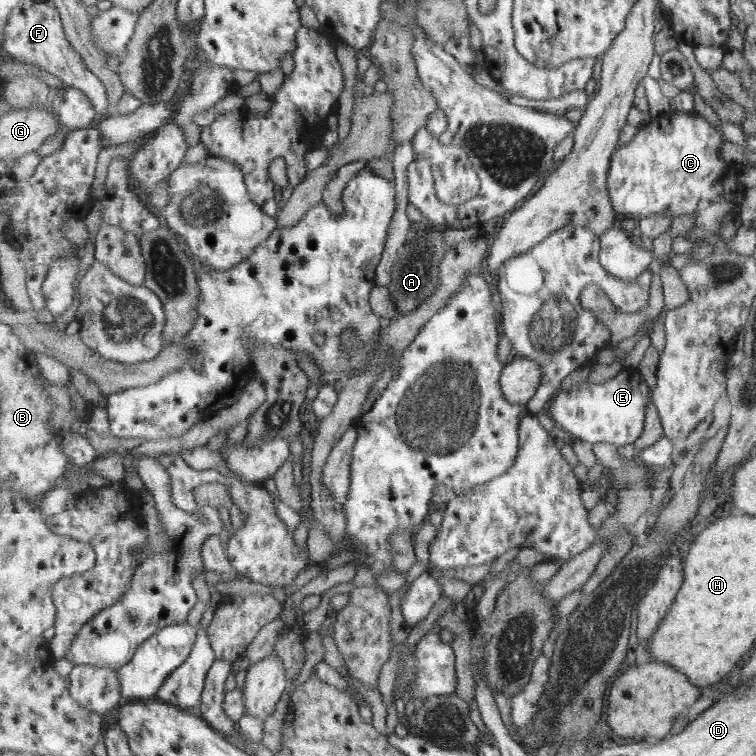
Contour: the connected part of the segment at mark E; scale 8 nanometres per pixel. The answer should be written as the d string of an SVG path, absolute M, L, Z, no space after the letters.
M623 368L617 375L602 383L586 381L576 389L561 391L549 403L549 412L572 438L591 444L606 442L627 446L637 442L645 430L648 404L652 389L639 369Z

